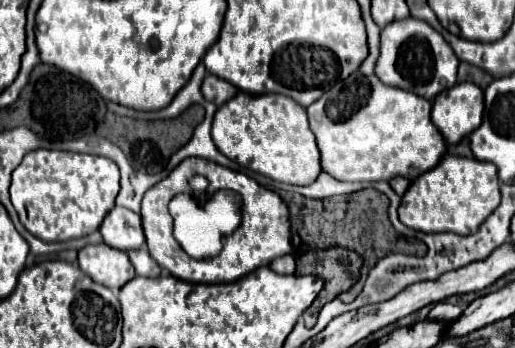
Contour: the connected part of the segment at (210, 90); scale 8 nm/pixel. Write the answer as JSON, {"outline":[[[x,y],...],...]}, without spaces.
{"outline":[[[207,75],[205,77],[201,91],[203,91],[205,99],[213,101],[217,107],[221,107],[223,103],[227,103],[237,93],[237,89],[229,81],[225,81],[221,77],[215,77],[215,75]]]}

